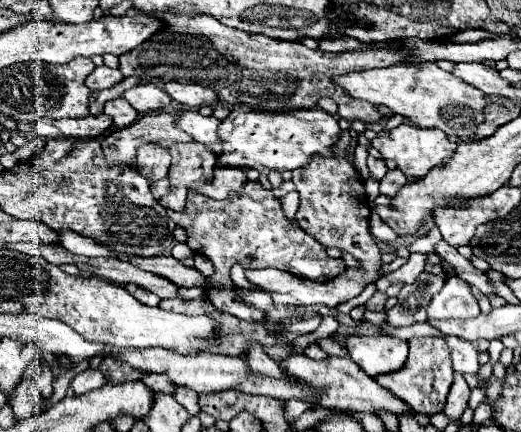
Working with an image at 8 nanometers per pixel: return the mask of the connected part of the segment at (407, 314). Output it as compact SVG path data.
M420 273L418 279L406 287L402 287L398 295L398 303L386 311L386 323L392 327L404 327L406 323L412 325L416 321L424 321L426 315L422 315L432 299L434 293L438 293L444 285L444 279L432 273Z

